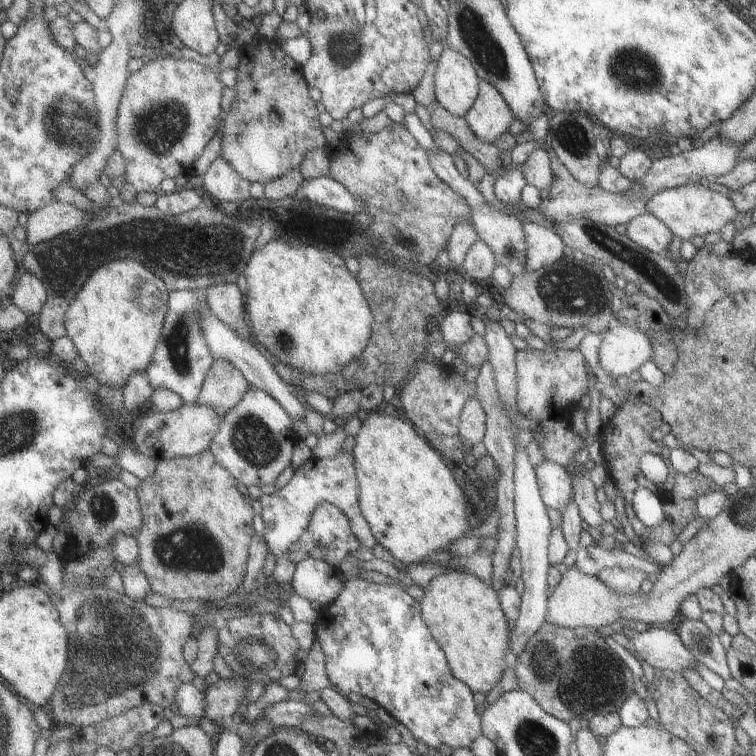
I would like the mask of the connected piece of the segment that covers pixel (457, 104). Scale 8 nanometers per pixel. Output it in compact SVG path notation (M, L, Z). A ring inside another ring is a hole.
M447 46L435 72L436 99L451 114L466 116L479 97L482 79L464 54Z

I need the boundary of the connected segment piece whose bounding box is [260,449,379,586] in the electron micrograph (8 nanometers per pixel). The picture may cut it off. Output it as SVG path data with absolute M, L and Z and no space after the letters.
M342 449L336 456L326 459L313 456L296 470L293 479L286 487L274 491L272 495L263 495L260 501L263 504L265 538L271 552L278 556L278 568L274 574L276 574L276 580L284 586L294 583L298 569L298 564L292 560L292 546L304 536L314 519L316 510L326 502L338 506L350 516L352 530L365 547L379 550L378 538L361 508L360 482L353 452Z

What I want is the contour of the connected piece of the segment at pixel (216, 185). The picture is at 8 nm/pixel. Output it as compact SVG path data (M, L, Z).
M218 157L203 176L205 189L214 200L220 203L224 201L245 201L251 198L250 186L252 182L238 174L230 162Z

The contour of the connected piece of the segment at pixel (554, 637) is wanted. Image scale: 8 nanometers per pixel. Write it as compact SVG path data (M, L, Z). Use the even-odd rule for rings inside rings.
M544 622L528 640L522 654L511 660L518 682L517 689L530 694L542 711L565 722L590 721L596 714L618 713L620 704L628 698L628 694L635 692L636 677L622 660L623 655L612 652L596 632L596 629L587 627L569 628Z

